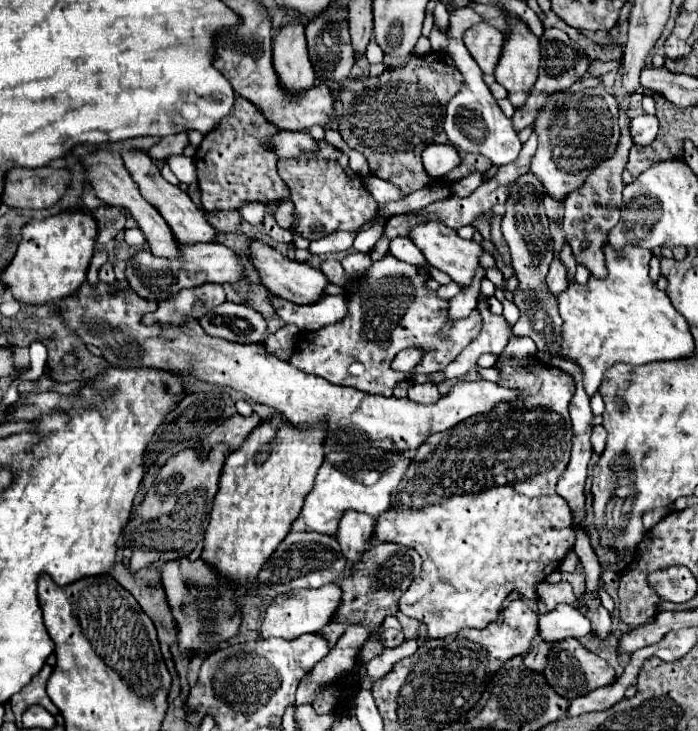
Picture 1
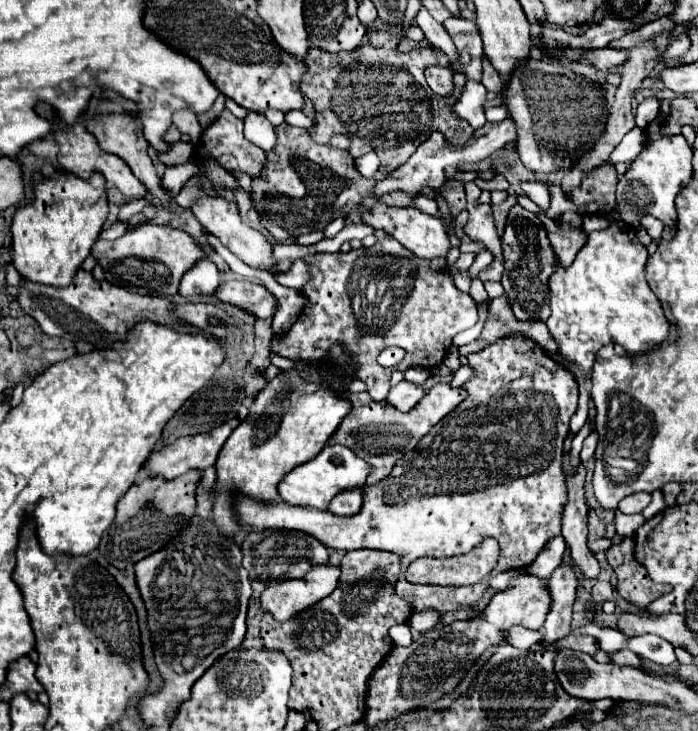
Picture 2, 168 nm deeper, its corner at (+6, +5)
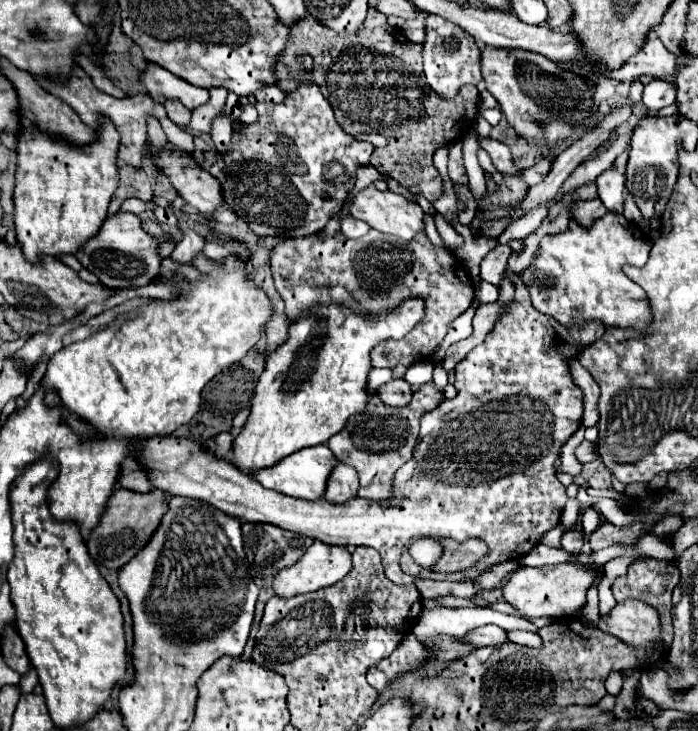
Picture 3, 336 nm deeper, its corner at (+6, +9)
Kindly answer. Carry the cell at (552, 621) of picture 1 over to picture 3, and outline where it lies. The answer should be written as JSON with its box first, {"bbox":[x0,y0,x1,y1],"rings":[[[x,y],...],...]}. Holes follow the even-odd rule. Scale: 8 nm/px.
{"bbox":[464,625,508,647],"rings":[[[484,625],[484,627],[472,629],[464,639],[468,643],[476,645],[476,647],[486,647],[486,645],[506,643],[508,641],[508,633],[502,627],[498,627],[498,625]]]}

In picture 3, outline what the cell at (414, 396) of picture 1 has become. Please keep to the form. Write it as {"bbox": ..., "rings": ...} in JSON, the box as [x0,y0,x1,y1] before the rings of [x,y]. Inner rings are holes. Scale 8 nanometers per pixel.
{"bbox":[378,379,412,407],"rings":[[[394,379],[382,387],[378,387],[378,395],[386,405],[394,407],[406,407],[412,397],[412,387],[404,379]]]}

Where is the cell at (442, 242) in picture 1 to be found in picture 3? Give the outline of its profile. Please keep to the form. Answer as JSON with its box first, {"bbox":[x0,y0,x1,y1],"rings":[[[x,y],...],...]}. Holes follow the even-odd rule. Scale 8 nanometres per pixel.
{"bbox":[352,185,424,241],"rings":[[[374,185],[360,191],[352,201],[352,215],[360,221],[366,221],[372,229],[378,229],[388,235],[402,237],[404,241],[412,241],[418,233],[424,233],[424,211],[418,203],[410,203],[402,195],[392,191],[378,191]]]}

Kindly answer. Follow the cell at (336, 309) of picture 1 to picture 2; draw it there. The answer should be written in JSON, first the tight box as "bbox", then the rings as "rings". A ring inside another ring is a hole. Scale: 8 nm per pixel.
{"bbox":[214,281,276,319],"rings":[[[228,281],[218,285],[214,297],[222,303],[236,305],[260,319],[272,317],[276,311],[276,299],[268,293],[266,287],[252,281]]]}

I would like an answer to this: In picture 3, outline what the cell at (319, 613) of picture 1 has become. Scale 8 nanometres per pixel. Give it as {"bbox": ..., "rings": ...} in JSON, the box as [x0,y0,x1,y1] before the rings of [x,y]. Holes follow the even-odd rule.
{"bbox":[272,541,352,599],"rings":[[[314,541],[296,565],[292,565],[290,569],[282,569],[276,575],[272,589],[278,597],[284,597],[284,599],[294,597],[294,595],[314,593],[318,589],[324,589],[324,587],[338,583],[342,577],[346,577],[350,573],[350,569],[352,569],[352,557],[344,547],[334,547],[334,545],[326,545],[322,541]]]}

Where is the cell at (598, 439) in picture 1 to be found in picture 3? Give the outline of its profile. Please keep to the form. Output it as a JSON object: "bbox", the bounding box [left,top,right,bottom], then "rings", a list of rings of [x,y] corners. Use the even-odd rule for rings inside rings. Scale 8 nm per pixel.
{"bbox":[576,441,598,463],"rings":[[[582,441],[580,445],[578,445],[578,449],[576,449],[576,457],[578,457],[578,461],[580,463],[588,463],[588,461],[594,461],[596,457],[598,457],[598,449],[596,449],[596,445],[594,443],[590,443],[590,441]]]}

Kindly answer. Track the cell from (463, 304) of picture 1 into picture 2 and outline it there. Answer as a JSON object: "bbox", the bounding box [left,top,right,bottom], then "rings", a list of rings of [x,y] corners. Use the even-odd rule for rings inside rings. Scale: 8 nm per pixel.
{"bbox":[470,249,494,279],"rings":[[[486,249],[486,251],[480,251],[480,253],[476,255],[472,267],[470,267],[470,277],[472,277],[472,279],[478,277],[478,273],[480,273],[482,269],[486,269],[486,267],[490,265],[490,261],[494,261],[494,255],[492,255],[488,249]]]}

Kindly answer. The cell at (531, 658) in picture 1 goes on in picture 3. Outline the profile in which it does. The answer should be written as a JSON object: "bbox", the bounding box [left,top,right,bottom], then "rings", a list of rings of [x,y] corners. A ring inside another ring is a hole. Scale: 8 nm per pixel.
{"bbox":[560,531,584,553],"rings":[[[568,531],[560,539],[562,549],[568,551],[568,553],[578,553],[582,549],[582,543],[584,543],[584,537],[582,537],[580,531]]]}

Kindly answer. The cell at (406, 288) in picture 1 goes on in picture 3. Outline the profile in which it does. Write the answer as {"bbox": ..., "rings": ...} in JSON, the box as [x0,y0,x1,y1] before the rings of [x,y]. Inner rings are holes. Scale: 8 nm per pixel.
{"bbox":[270,231,474,367],"rings":[[[370,231],[360,239],[346,239],[344,235],[320,239],[314,233],[308,237],[284,239],[274,247],[270,263],[274,285],[286,305],[288,323],[308,315],[306,305],[296,301],[306,287],[342,287],[350,295],[352,309],[358,313],[362,309],[362,315],[392,313],[402,301],[412,299],[412,295],[424,299],[424,317],[414,331],[402,341],[384,341],[372,349],[370,357],[374,367],[410,367],[418,359],[428,359],[444,341],[452,319],[464,313],[474,297],[466,267],[448,249],[434,247],[426,235],[418,235],[414,241],[402,241],[400,237],[378,231]]]}

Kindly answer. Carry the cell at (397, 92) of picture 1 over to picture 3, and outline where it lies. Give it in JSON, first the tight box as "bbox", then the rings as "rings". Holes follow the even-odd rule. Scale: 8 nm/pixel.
{"bbox":[276,9,478,203],"rings":[[[378,9],[368,11],[364,27],[354,37],[340,37],[316,23],[312,15],[306,15],[290,29],[286,49],[276,63],[276,77],[278,87],[286,91],[300,85],[300,77],[304,75],[314,79],[326,101],[330,101],[338,125],[348,135],[380,133],[388,139],[384,149],[372,153],[370,163],[382,175],[392,177],[408,189],[414,187],[434,203],[442,195],[442,177],[434,175],[432,155],[438,147],[458,141],[472,131],[478,117],[478,89],[464,85],[456,99],[440,99],[426,83],[420,53],[422,47],[408,41],[400,29],[390,27],[386,15],[378,13]],[[304,57],[312,57],[314,61],[310,71],[302,65]]]}

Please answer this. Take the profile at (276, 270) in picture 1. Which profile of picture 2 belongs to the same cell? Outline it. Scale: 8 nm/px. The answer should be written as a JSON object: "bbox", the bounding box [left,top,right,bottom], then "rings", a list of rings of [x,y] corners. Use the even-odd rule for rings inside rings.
{"bbox":[192,197,276,275],"rings":[[[200,197],[192,203],[192,213],[194,217],[198,219],[198,223],[212,235],[216,235],[222,245],[226,245],[234,255],[238,255],[244,263],[252,265],[252,267],[258,267],[262,271],[268,271],[272,275],[276,275],[276,271],[272,269],[272,265],[276,263],[274,257],[272,257],[272,243],[260,235],[256,229],[248,227],[246,223],[242,223],[240,219],[240,213],[238,213],[238,207],[234,201],[226,201],[222,197]]]}

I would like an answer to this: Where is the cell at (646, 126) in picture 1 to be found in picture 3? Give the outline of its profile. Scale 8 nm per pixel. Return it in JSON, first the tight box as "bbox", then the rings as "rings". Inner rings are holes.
{"bbox":[642,79,676,113],"rings":[[[652,79],[644,85],[642,103],[648,107],[650,113],[660,111],[666,105],[672,105],[676,101],[676,89],[674,83],[668,83],[664,79]]]}

